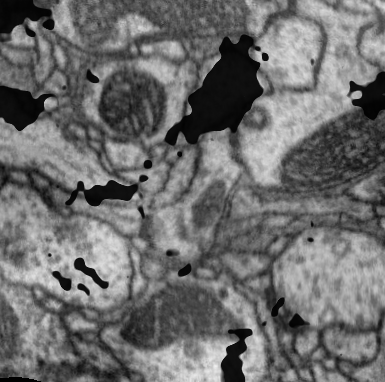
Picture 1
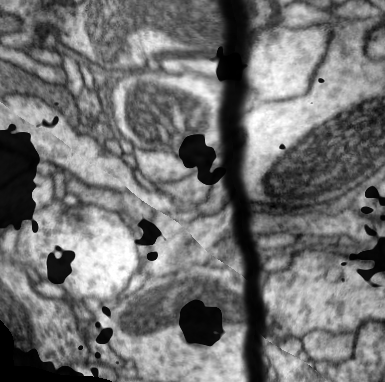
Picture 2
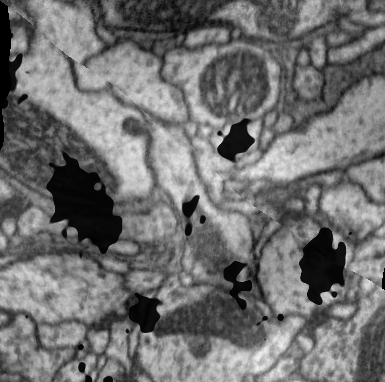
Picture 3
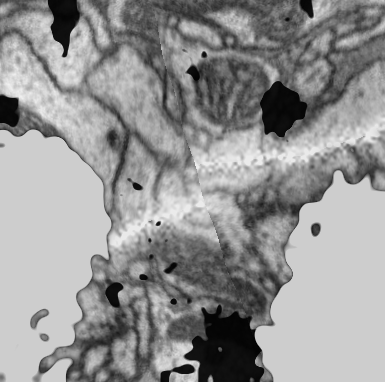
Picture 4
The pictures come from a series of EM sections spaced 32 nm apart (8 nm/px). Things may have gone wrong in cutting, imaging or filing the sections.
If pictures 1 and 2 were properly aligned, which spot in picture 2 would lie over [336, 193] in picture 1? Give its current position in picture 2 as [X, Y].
[333, 210]

